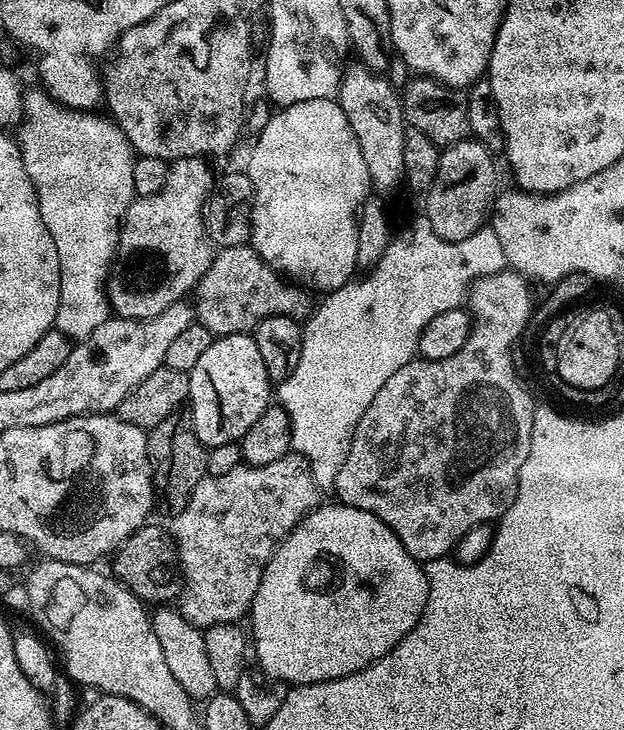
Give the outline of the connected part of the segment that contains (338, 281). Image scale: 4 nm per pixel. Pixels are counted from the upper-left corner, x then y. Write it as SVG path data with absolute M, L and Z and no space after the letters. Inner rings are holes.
M310 98L306 102L294 102L285 104L279 110L273 111L259 129L260 137L248 156L246 171L252 183L252 238L251 245L256 253L268 263L275 272L295 282L313 293L327 294L336 288L342 287L353 279L354 270L358 265L358 226L360 206L369 199L372 179L366 170L366 158L362 158L362 146L358 146L358 138L354 138L354 130L350 130L350 122L346 122L346 114L342 114L342 106L336 98Z

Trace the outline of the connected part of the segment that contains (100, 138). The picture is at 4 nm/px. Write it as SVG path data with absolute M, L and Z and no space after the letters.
M28 90L24 94L24 119L18 125L22 162L36 191L42 222L46 222L46 230L50 230L50 238L54 238L54 246L58 250L60 293L54 328L72 342L90 338L102 322L110 319L108 277L116 259L116 247L120 245L121 223L136 196L134 162L137 153L115 120L107 115L96 115L100 114L67 108L43 90Z

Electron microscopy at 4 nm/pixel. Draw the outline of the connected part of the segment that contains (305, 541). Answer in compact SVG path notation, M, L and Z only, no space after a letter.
M321 503L280 541L262 574L258 594L252 599L250 640L260 663L259 671L288 686L326 682L361 672L410 634L426 606L428 579L421 561L408 553L394 530L366 510L331 503Z

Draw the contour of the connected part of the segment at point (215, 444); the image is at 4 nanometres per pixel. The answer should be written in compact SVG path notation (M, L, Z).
M242 332L215 337L188 373L187 403L190 408L192 404L190 427L209 450L235 445L262 418L273 400L274 382L266 374L262 350L258 350L251 335Z

